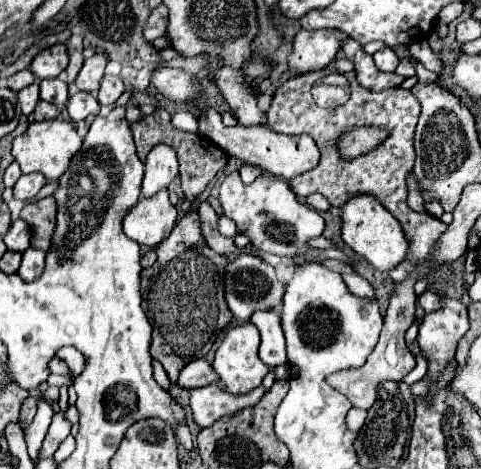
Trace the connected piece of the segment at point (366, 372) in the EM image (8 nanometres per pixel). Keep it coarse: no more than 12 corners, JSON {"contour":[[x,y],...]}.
{"contour":[[420,266],[402,280],[374,352],[330,376],[352,406],[368,410],[384,380],[414,368],[404,334],[414,322]]}

